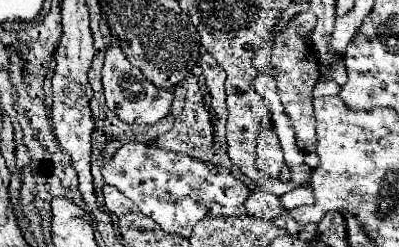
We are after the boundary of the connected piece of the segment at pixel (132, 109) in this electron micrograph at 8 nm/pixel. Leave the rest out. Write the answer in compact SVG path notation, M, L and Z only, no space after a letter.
M111 38L107 52L105 52L105 64L103 64L103 88L105 88L105 100L107 106L127 124L155 124L161 118L165 118L171 110L171 100L173 92L171 90L161 90L153 86L141 70L137 70L123 54L119 40Z

